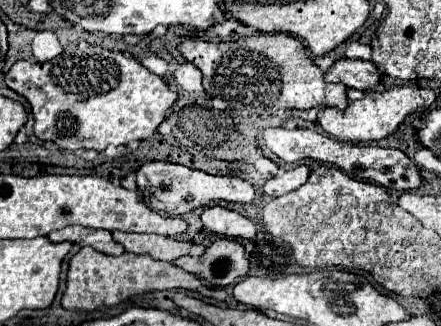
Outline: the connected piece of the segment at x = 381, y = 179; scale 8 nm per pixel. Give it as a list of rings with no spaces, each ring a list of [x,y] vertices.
[[[264,129],[262,131],[264,145],[276,153],[286,163],[296,163],[298,159],[316,159],[322,163],[332,163],[338,169],[342,169],[346,175],[354,179],[372,181],[386,189],[398,189],[398,191],[412,191],[422,185],[422,177],[418,173],[418,167],[400,151],[400,149],[384,149],[384,147],[370,147],[370,145],[352,145],[338,141],[328,135],[320,135],[310,129]]]

